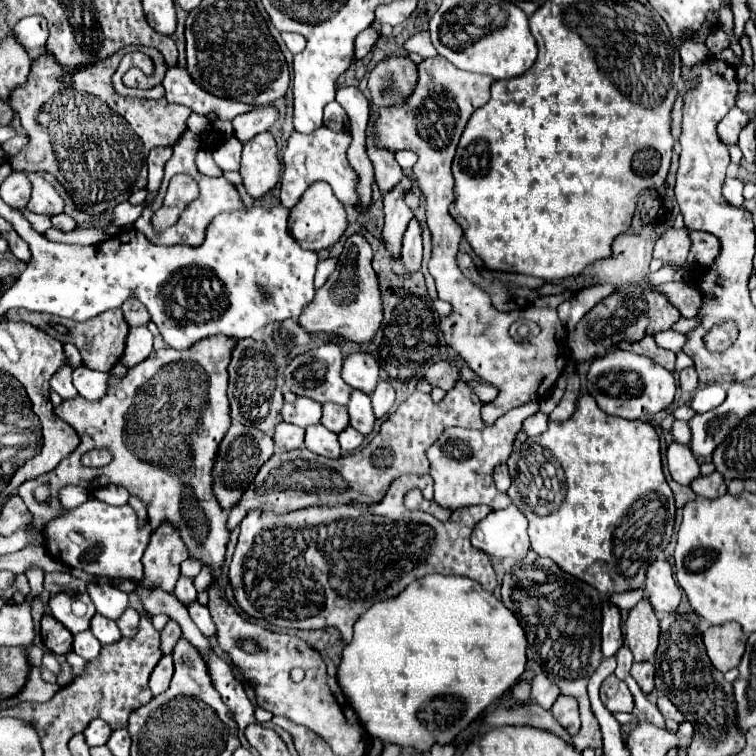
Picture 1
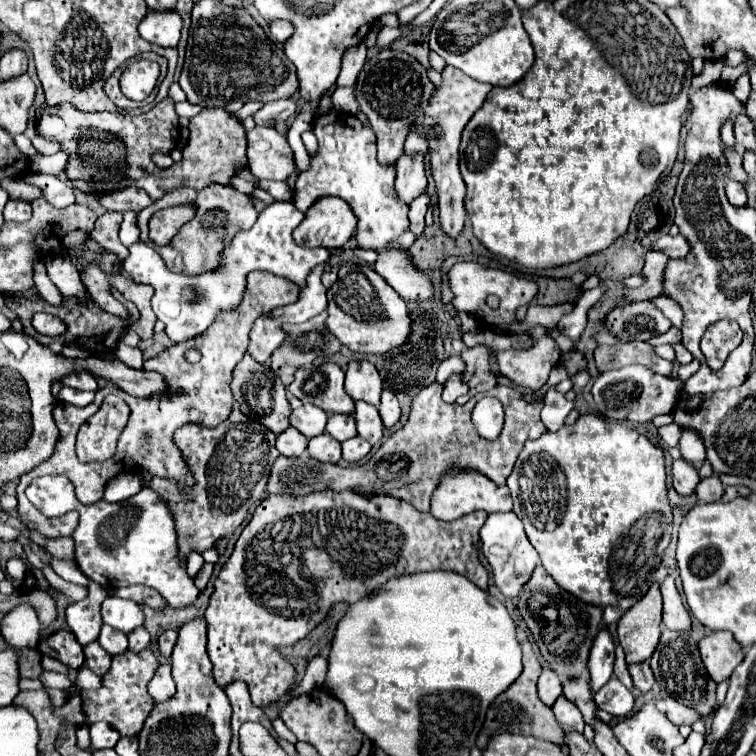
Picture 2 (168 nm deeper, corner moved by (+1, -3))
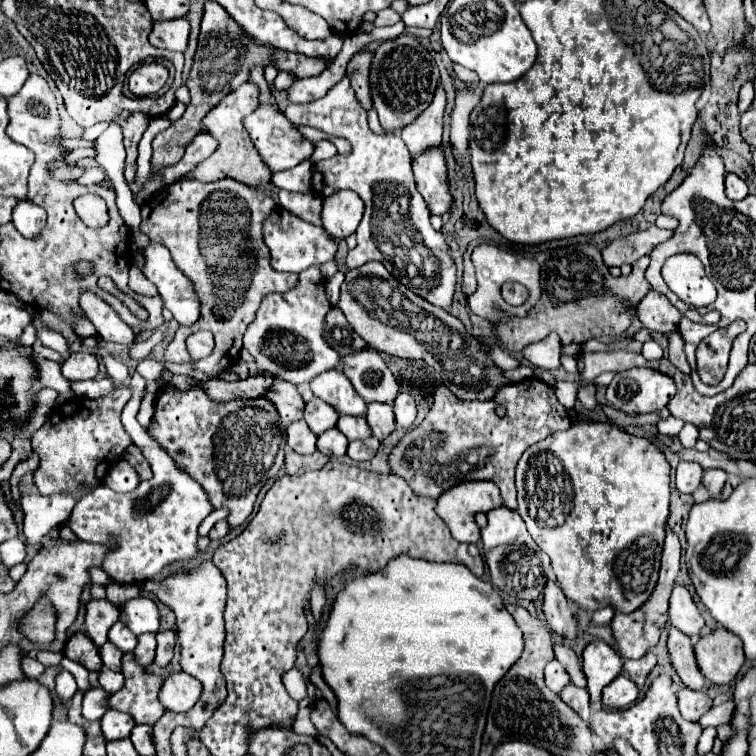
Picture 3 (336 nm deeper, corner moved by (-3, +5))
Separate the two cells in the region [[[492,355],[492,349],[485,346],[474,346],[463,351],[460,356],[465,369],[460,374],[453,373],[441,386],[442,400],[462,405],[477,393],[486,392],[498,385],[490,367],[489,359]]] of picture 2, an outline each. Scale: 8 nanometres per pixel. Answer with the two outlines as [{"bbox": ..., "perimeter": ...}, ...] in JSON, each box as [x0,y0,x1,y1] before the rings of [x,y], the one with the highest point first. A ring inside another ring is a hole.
[{"bbox":[456,346,498,404],"perimeter":[[[474,346],[462,352],[460,356],[465,365],[462,382],[467,385],[468,392],[457,397],[456,403],[465,404],[477,393],[486,392],[498,385],[496,376],[490,367],[489,359],[492,355],[492,349],[485,348],[485,346]]]},{"bbox":[442,373,468,403],"perimeter":[[[462,373],[450,376],[442,387],[442,400],[445,403],[456,403],[456,399],[468,392],[467,385],[462,382]]]}]

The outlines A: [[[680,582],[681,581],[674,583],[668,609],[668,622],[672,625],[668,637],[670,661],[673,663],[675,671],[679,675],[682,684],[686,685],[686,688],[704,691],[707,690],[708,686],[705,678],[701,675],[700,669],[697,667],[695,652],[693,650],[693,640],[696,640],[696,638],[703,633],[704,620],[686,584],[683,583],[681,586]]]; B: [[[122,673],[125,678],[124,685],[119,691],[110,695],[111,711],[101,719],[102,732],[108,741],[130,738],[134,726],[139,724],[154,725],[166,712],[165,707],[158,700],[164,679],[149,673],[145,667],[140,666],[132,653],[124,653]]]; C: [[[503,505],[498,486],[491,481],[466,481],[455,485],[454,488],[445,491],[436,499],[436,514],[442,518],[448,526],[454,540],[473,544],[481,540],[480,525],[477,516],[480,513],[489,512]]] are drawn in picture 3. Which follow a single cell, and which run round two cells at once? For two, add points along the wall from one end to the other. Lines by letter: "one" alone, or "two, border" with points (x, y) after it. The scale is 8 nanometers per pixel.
A: two, border (671, 626), (678, 628), (692, 640)
B: two, border (111, 709), (114, 708), (128, 712), (136, 724)
C: one

